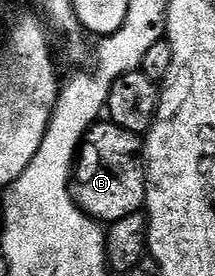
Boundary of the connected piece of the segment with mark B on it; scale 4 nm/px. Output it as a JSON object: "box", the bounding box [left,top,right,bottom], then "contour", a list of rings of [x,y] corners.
{"box":[74,125,147,223],"contour":[[[93,125],[84,134],[74,162],[76,204],[97,222],[111,223],[121,221],[131,213],[141,212],[145,208],[147,196],[146,162],[142,156],[141,138],[121,125]]]}

